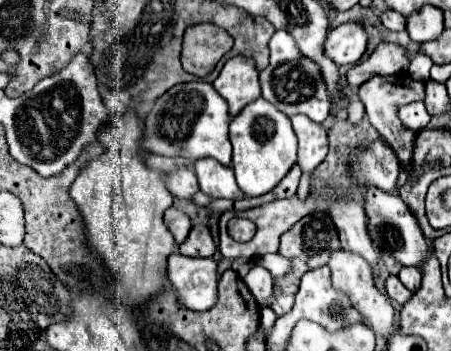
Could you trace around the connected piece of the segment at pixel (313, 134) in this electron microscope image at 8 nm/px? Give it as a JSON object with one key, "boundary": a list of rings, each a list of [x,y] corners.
{"boundary":[[[294,115],[292,127],[298,135],[298,165],[302,173],[312,173],[328,153],[328,135],[306,115]]]}

